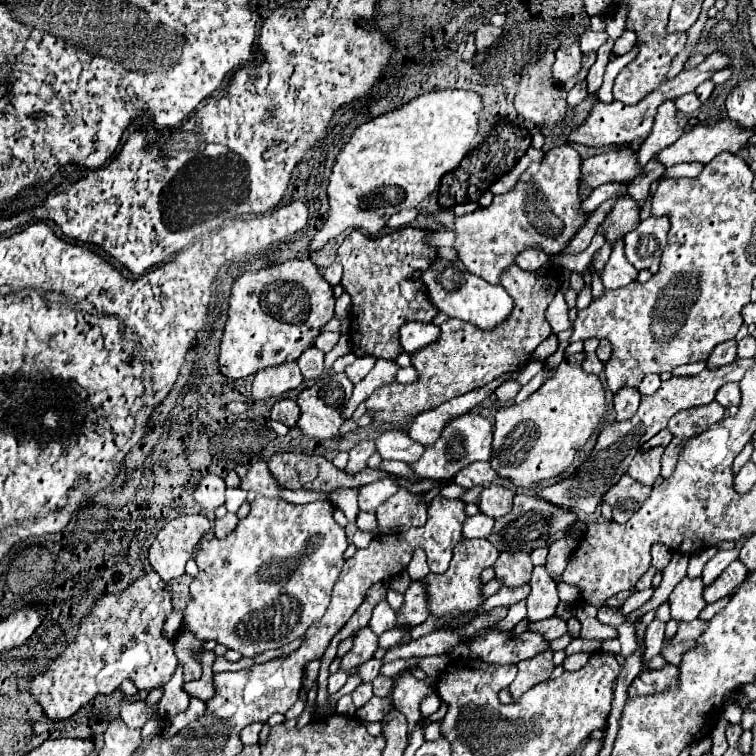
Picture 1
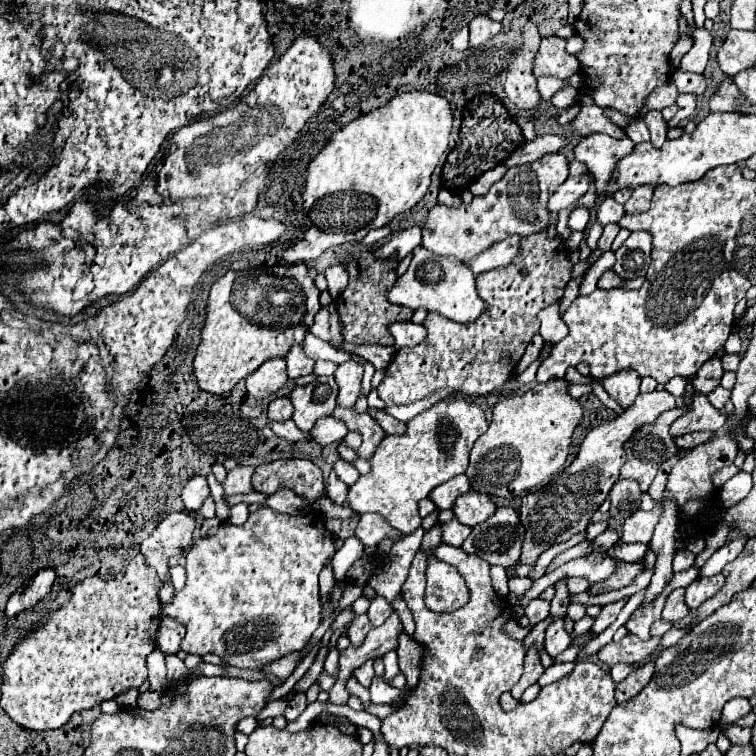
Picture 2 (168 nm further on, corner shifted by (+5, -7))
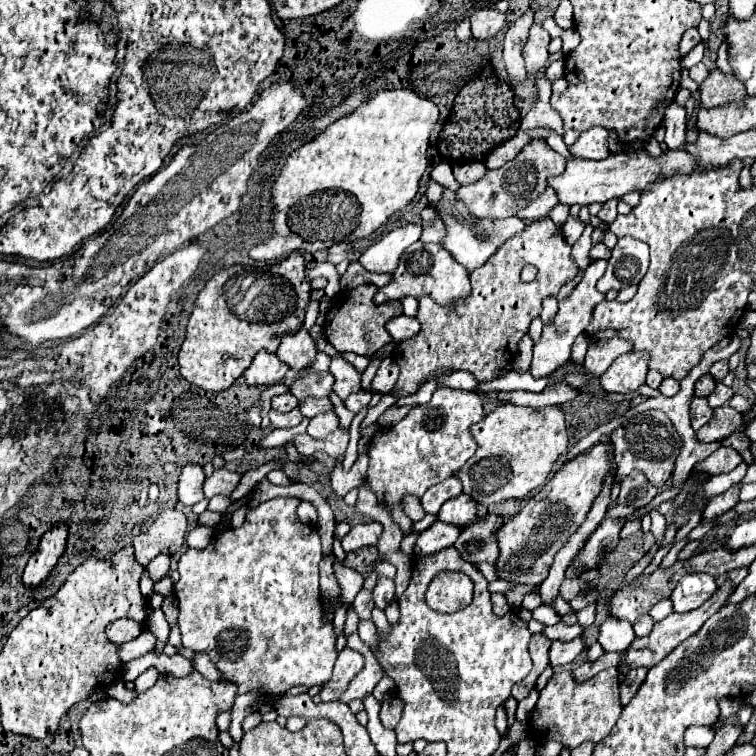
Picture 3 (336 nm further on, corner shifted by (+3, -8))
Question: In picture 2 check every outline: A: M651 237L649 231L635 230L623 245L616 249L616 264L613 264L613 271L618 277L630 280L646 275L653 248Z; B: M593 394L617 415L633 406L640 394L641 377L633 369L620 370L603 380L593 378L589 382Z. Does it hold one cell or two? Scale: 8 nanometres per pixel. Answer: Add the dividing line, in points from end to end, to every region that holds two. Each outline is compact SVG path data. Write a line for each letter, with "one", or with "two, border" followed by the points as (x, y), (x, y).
A: one
B: two, border (601, 380), (605, 391), (624, 409)

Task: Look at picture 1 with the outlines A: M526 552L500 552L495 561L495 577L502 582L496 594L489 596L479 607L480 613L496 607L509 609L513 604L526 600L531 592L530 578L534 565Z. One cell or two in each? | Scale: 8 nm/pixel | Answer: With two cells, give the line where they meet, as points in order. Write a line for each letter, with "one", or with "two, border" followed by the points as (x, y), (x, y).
A: two, border (529, 581), (527, 580), (517, 587), (502, 587)

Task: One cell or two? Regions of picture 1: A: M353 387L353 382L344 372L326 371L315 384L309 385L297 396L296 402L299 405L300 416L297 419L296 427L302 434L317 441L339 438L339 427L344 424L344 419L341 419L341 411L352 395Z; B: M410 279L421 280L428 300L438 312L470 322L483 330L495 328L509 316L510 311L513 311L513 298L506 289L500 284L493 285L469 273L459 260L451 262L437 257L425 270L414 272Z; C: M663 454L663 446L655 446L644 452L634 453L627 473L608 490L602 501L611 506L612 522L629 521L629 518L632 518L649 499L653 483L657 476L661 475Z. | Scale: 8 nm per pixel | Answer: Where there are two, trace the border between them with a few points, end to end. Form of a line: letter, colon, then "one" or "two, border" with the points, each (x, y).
A: one
B: one
C: two, border (626, 473), (644, 485), (651, 487)

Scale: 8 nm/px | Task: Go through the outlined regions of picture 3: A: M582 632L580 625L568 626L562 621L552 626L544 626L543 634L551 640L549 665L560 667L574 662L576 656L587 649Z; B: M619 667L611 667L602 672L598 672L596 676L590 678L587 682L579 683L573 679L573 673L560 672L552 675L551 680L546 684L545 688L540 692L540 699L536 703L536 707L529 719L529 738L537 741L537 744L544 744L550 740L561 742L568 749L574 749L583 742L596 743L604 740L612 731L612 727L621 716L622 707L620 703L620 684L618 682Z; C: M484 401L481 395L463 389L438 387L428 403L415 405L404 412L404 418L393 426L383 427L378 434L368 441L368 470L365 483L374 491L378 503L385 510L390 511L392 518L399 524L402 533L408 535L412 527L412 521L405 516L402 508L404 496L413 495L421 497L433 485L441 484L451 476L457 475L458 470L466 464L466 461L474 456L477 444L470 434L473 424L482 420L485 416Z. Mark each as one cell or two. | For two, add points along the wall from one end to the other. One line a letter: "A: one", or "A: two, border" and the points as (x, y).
A: two, border (581, 635), (569, 641), (551, 641)
B: one
C: one

